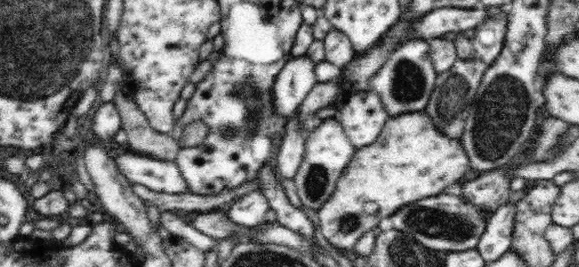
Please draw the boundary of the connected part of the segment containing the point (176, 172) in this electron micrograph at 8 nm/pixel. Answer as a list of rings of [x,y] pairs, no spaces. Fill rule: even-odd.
[[[123,153],[113,158],[117,169],[132,184],[142,184],[155,192],[189,193],[185,179],[175,161],[153,159],[144,154]]]

